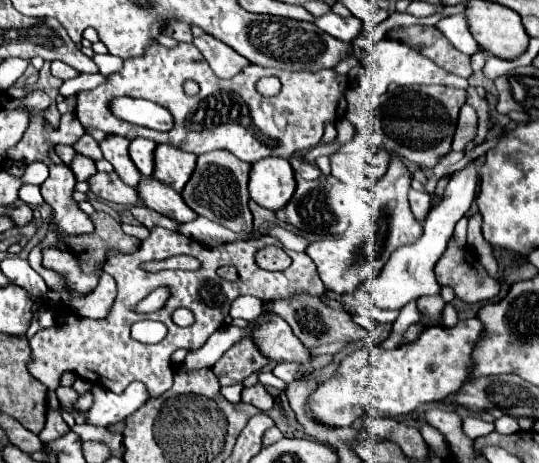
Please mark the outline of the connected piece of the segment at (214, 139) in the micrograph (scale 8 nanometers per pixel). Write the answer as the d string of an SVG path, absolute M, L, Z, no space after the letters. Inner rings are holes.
M160 43L148 45L146 53L134 59L126 59L122 69L114 75L106 77L106 83L98 85L96 89L90 91L82 91L76 95L76 117L84 127L94 127L94 129L102 129L104 133L116 133L128 139L136 139L136 137L146 137L152 139L156 143L168 143L174 145L182 151L190 151L190 153L208 153L214 149L226 149L230 153L234 153L238 159L254 163L260 161L264 157L290 157L298 151L308 151L310 147L318 145L322 133L324 133L324 123L326 121L336 121L338 117L342 117L342 113L346 113L346 83L348 77L346 75L338 75L336 69L320 69L320 71L284 71L284 69L268 69L268 67L260 67L260 65L246 65L240 73L236 73L232 79L220 79L214 75L214 71L210 69L210 65L206 63L206 59L202 57L202 53L192 45L192 43L178 43L176 47L164 47ZM266 75L276 75L282 81L282 91L276 97L262 97L256 91L256 83L260 77ZM184 79L194 79L200 85L200 95L186 95L184 93ZM116 97L136 97L136 99L150 99L156 101L158 105L166 107L172 117L174 117L174 129L160 133L160 131L152 131L140 125L132 125L126 123L122 119L118 119L112 111L110 111L110 101Z

